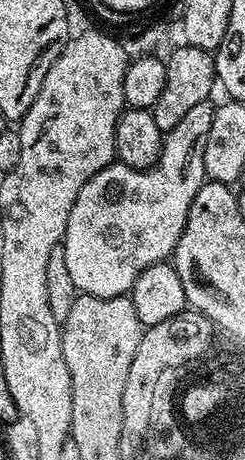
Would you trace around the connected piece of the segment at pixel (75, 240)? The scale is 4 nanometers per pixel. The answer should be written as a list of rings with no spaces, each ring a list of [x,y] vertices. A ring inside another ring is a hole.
[[[210,101],[195,105],[184,116],[184,121],[176,125],[176,129],[165,132],[162,153],[153,167],[139,169],[115,162],[96,173],[96,177],[92,177],[92,181],[88,181],[88,185],[80,189],[80,197],[76,197],[72,213],[68,213],[66,238],[60,244],[64,261],[72,273],[75,292],[101,299],[126,295],[133,292],[134,283],[144,269],[157,263],[165,263],[173,256],[186,228],[192,201],[196,193],[200,193],[202,184],[207,182],[204,165],[195,159],[202,144],[206,142],[208,129],[212,129],[214,108],[215,104]]]

